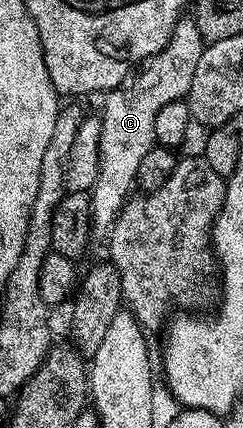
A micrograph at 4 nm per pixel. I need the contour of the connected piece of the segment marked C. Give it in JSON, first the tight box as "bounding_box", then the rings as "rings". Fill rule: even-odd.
{"bounding_box":[89,18,204,233],"rings":[[[180,18],[167,45],[130,77],[126,87],[112,88],[106,93],[104,100],[107,101],[101,111],[103,125],[99,135],[99,173],[95,185],[89,189],[91,222],[96,233],[106,233],[114,225],[125,201],[132,195],[131,187],[136,187],[141,158],[156,147],[157,113],[161,111],[161,106],[169,106],[169,102],[186,97],[193,86],[193,74],[197,70],[197,62],[201,62],[204,47],[201,30],[194,19]]]}

